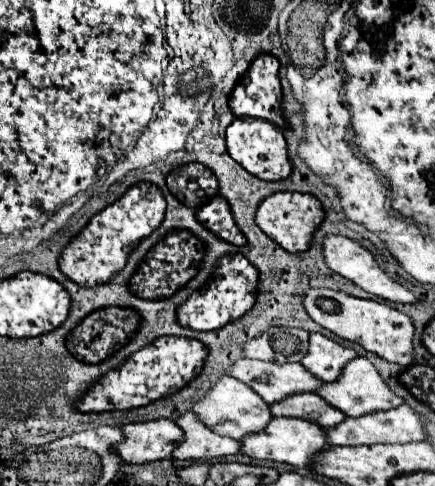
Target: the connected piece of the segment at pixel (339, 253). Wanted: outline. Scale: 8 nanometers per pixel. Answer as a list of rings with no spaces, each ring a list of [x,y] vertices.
[[[327,236],[323,240],[323,256],[325,256],[325,264],[329,270],[333,270],[335,274],[343,276],[345,280],[351,280],[355,286],[363,288],[365,292],[377,296],[377,298],[383,298],[383,300],[389,300],[389,302],[401,302],[401,304],[411,304],[415,302],[415,296],[411,290],[399,286],[397,282],[393,282],[375,262],[373,254],[365,248],[361,248],[355,240],[349,240],[349,238],[343,238],[343,236]]]

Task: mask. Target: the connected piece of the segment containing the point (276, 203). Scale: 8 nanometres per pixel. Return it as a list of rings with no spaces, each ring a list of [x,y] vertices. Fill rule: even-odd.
[[[299,192],[271,194],[267,200],[263,200],[263,204],[259,204],[255,212],[255,222],[259,224],[259,228],[287,252],[305,252],[321,220],[323,220],[321,202],[311,194],[299,194]]]

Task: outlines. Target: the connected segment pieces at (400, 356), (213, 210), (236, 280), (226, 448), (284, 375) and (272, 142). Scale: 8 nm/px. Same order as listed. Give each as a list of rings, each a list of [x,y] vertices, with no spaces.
[[[309,288],[303,294],[303,306],[313,322],[317,322],[321,328],[337,334],[339,338],[357,342],[367,352],[373,352],[373,354],[381,356],[383,360],[399,364],[401,368],[407,368],[409,364],[413,364],[413,344],[411,344],[413,322],[403,312],[399,312],[391,306],[385,306],[383,302],[361,300],[347,292],[327,290],[327,288]]]
[[[215,196],[215,200],[207,200],[207,204],[199,208],[197,216],[199,216],[199,222],[207,230],[215,232],[215,236],[219,236],[221,240],[227,240],[229,244],[235,244],[235,246],[245,244],[245,238],[235,226],[229,204],[227,200],[223,200],[223,196]]]
[[[241,254],[235,256],[223,256],[219,264],[215,266],[215,272],[211,274],[211,280],[199,292],[193,292],[183,304],[177,308],[177,320],[185,328],[191,330],[217,330],[223,324],[241,318],[249,308],[255,304],[255,292],[257,292],[257,270],[249,264],[249,260]]]
[[[185,412],[175,418],[183,430],[183,440],[175,446],[173,458],[177,460],[211,460],[227,454],[239,454],[239,442],[211,432],[193,412]]]
[[[239,358],[227,372],[243,384],[249,384],[267,404],[283,400],[297,392],[313,392],[321,380],[301,364],[275,364],[265,360]]]
[[[235,118],[227,128],[227,152],[249,174],[261,180],[283,180],[291,174],[291,162],[287,158],[287,144],[281,128],[259,118]]]

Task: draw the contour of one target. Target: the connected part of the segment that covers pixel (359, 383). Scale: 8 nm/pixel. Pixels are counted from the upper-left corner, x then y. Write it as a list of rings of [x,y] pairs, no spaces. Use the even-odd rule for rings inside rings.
[[[359,356],[351,362],[347,362],[347,366],[343,366],[343,372],[339,374],[339,380],[321,384],[315,390],[315,394],[319,394],[333,408],[345,412],[345,416],[363,416],[363,414],[369,414],[369,412],[375,412],[375,410],[397,408],[397,406],[403,404],[403,400],[387,388],[387,384],[383,382],[383,378],[375,370],[375,366],[367,358],[359,358]]]

